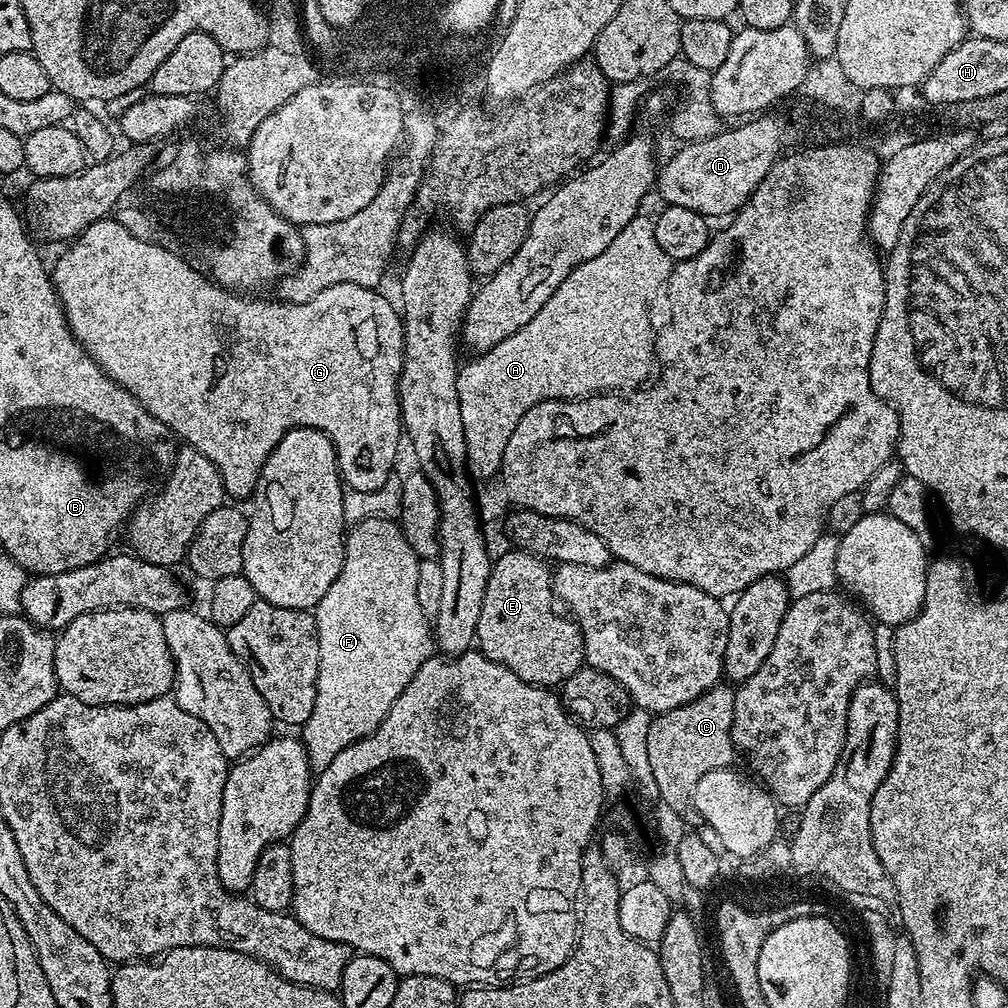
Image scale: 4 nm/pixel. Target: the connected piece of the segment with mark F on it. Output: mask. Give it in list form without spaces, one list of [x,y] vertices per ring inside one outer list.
[[[368,516],[351,525],[344,541],[344,561],[338,578],[314,609],[318,634],[318,682],[314,710],[302,726],[302,743],[313,769],[324,768],[346,746],[369,736],[418,674],[418,666],[434,654],[434,632],[429,617],[418,604],[417,581],[420,562],[416,551],[395,519]]]

